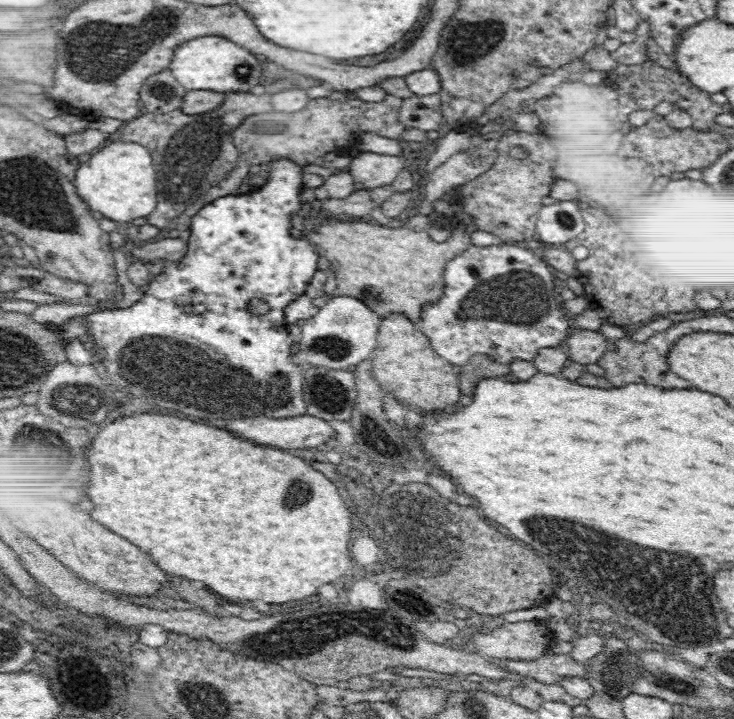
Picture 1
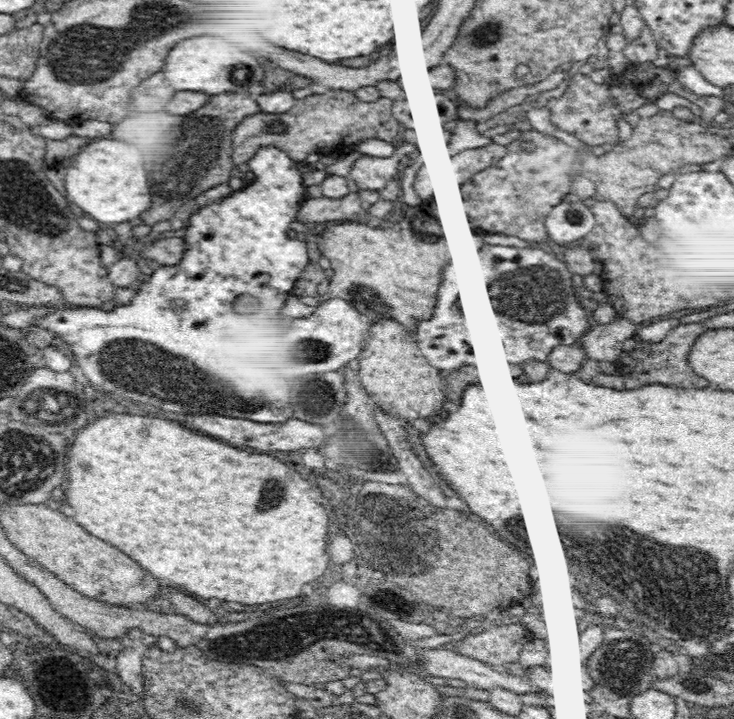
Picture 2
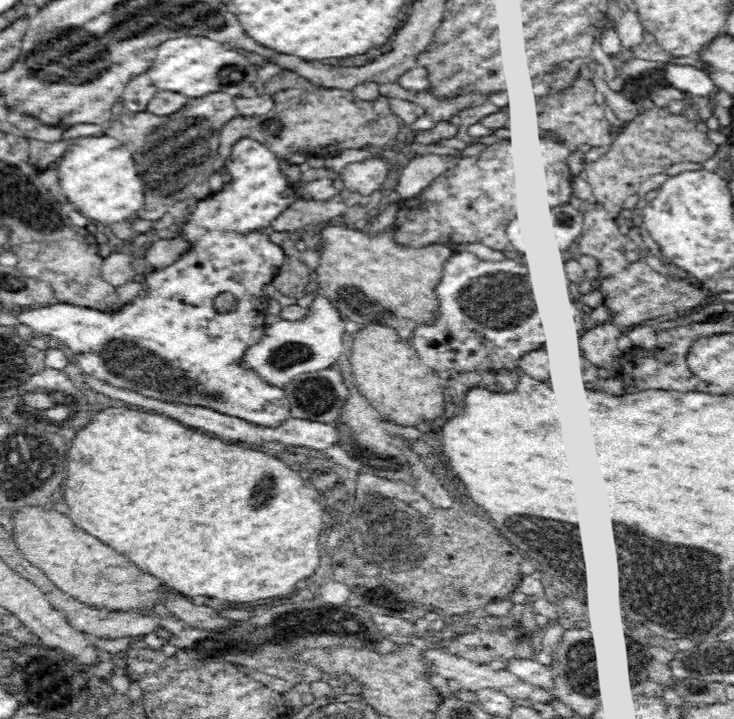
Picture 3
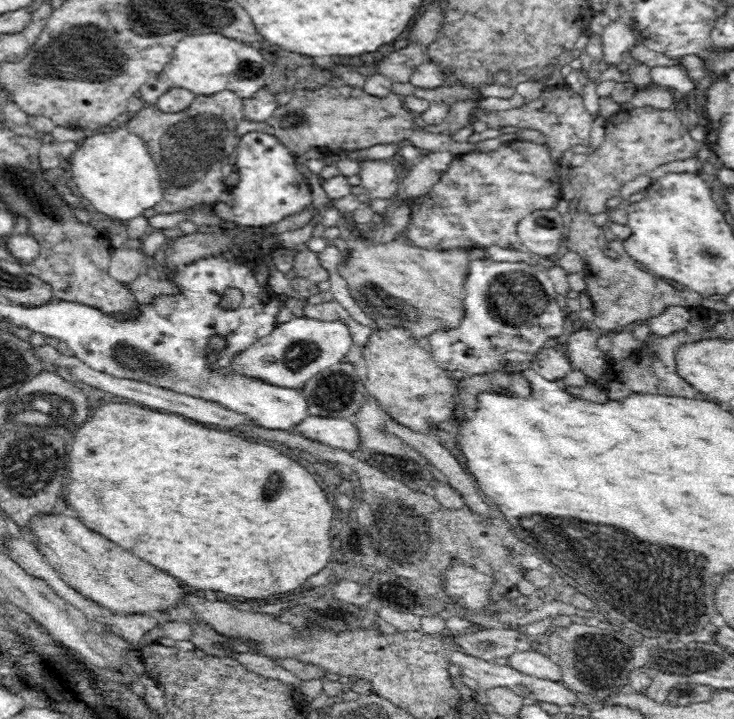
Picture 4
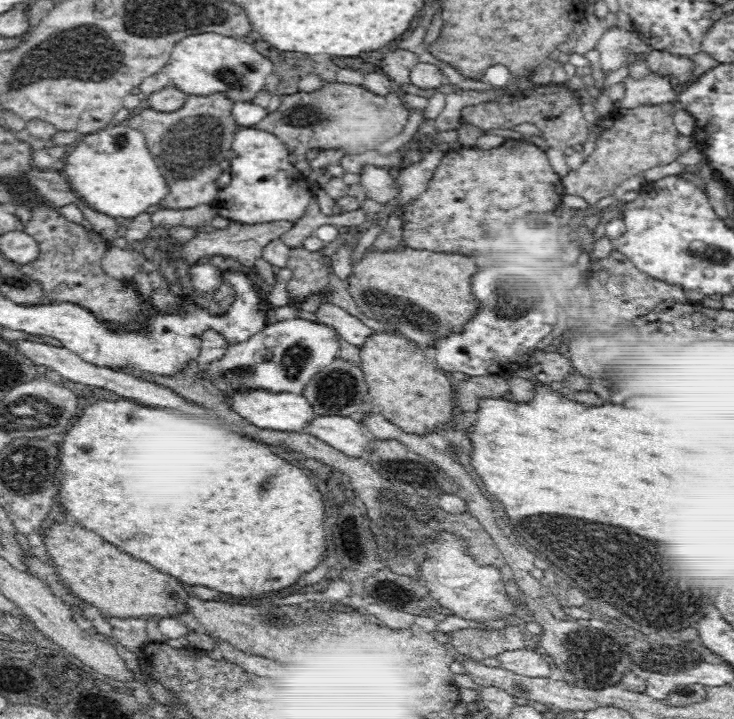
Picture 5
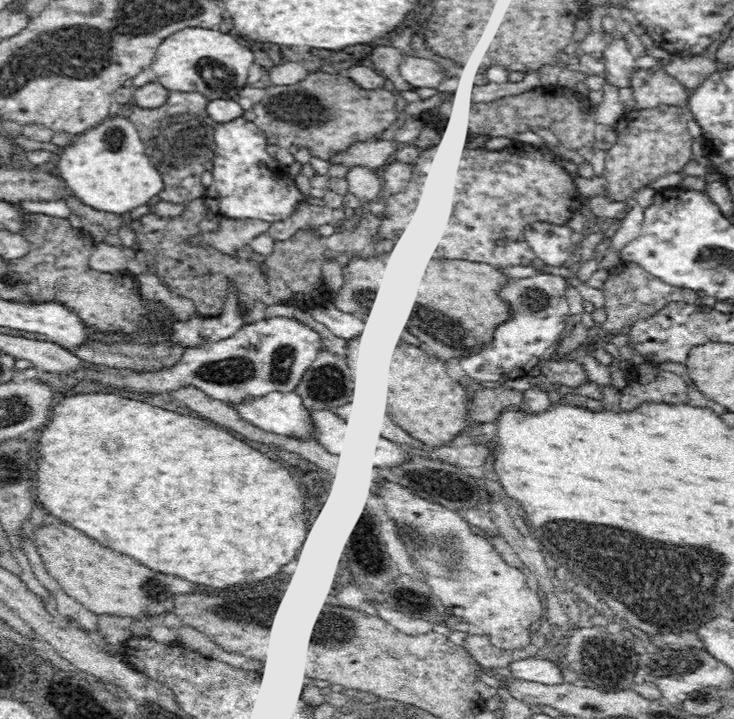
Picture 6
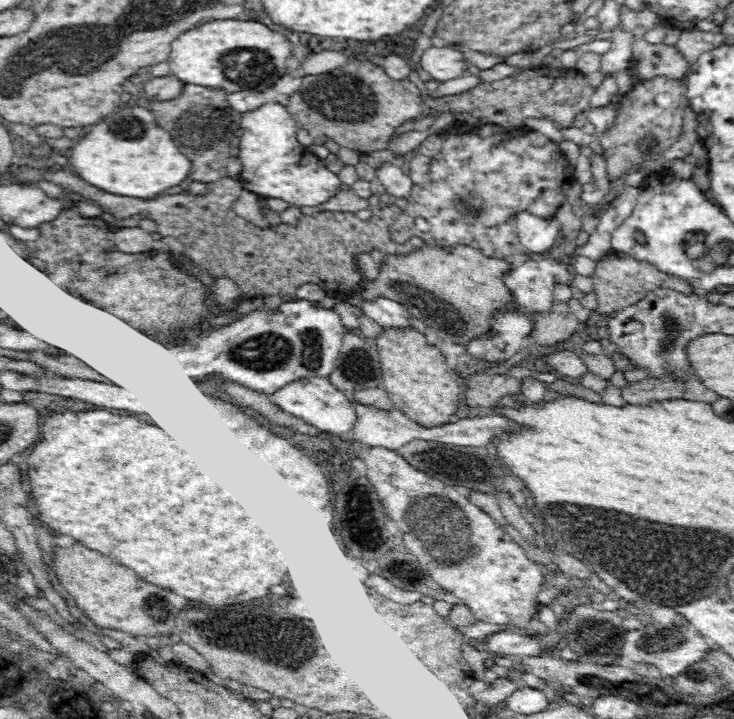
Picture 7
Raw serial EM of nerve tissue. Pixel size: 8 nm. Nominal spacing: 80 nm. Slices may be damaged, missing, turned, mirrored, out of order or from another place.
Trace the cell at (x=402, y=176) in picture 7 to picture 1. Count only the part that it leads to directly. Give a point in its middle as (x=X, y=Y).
(x=374, y=171)

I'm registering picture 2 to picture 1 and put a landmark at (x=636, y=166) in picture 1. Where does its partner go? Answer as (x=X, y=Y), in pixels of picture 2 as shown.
(x=650, y=163)

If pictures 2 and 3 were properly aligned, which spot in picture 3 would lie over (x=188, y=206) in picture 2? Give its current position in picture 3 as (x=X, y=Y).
(x=178, y=207)

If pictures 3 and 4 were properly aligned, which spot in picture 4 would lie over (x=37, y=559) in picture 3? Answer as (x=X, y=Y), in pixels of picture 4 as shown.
(x=51, y=557)

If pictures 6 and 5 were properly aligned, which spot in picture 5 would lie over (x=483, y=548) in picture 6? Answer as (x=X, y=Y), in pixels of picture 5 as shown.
(x=462, y=540)

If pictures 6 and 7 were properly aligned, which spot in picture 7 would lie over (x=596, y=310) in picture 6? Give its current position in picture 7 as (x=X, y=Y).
(x=587, y=298)

